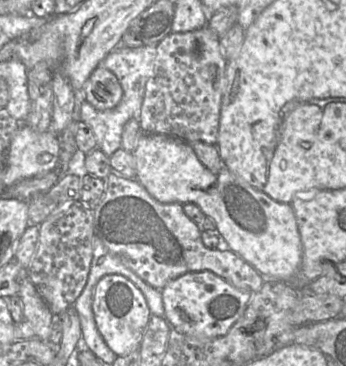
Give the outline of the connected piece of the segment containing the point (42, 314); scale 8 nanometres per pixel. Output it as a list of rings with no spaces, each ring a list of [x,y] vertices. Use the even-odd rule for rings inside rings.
[[[28,278],[22,281],[18,297],[23,303],[25,320],[30,322],[36,338],[48,342],[53,313]]]

